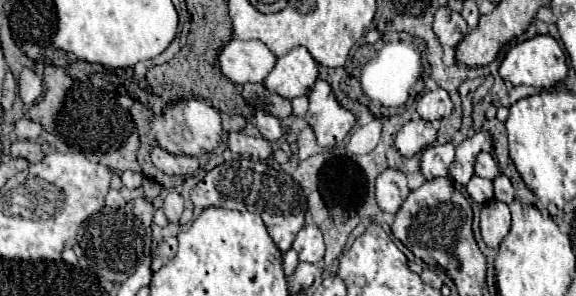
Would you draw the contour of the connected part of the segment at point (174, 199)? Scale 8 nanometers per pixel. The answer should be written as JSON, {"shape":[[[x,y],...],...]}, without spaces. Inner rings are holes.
{"shape":[[[169,191],[169,195],[163,201],[163,211],[165,211],[169,223],[177,223],[183,213],[183,197],[177,191]]]}

